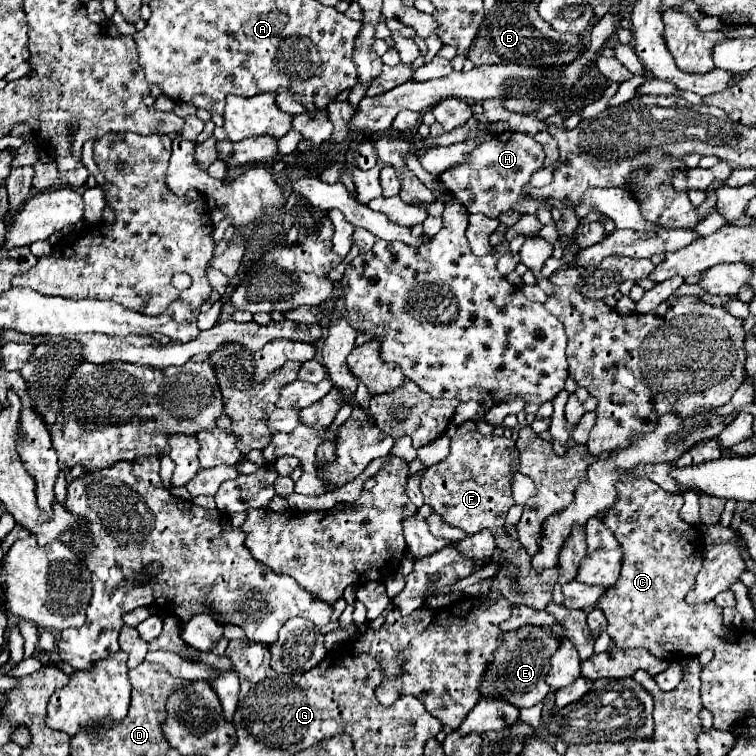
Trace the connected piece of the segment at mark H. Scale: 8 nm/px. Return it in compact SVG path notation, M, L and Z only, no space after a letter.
M502 133L494 141L478 145L464 163L444 171L440 175L442 185L452 197L462 201L470 213L482 213L486 217L500 217L506 211L536 213L538 199L522 195L522 187L544 165L544 151L530 133Z

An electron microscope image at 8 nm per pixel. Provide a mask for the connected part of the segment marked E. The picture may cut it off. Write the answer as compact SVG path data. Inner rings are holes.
M526 625L516 631L504 631L500 635L500 645L494 651L492 663L486 667L484 679L480 683L482 697L486 699L504 699L516 707L532 707L540 703L550 691L546 683L550 659L556 653L560 639L552 631L546 631L538 625Z

